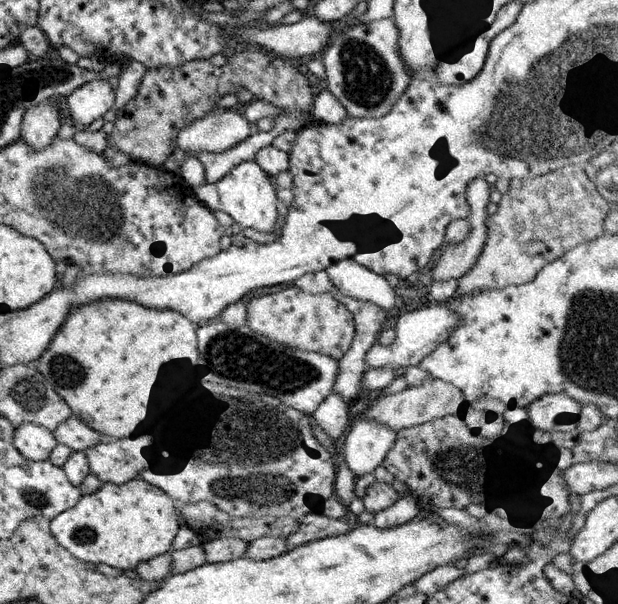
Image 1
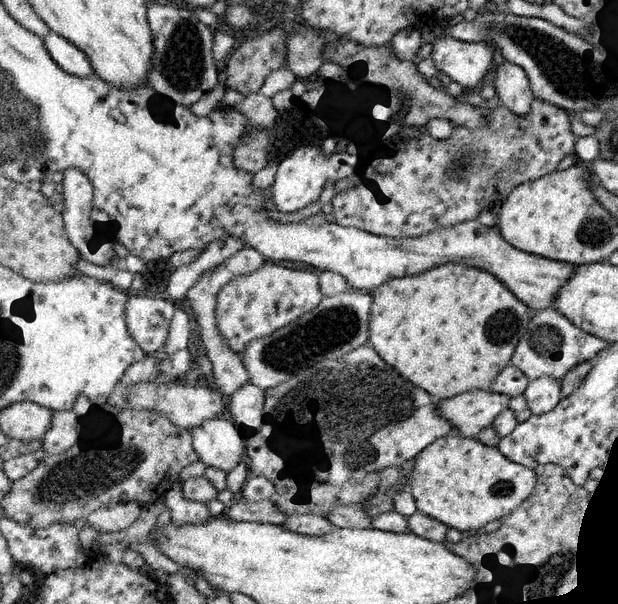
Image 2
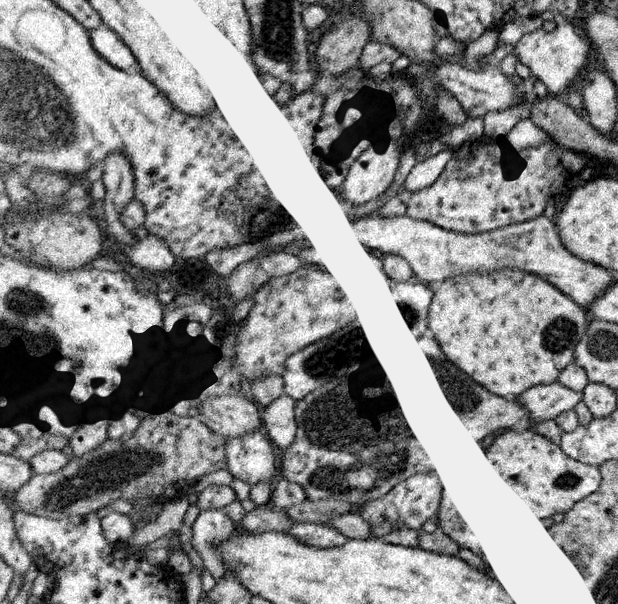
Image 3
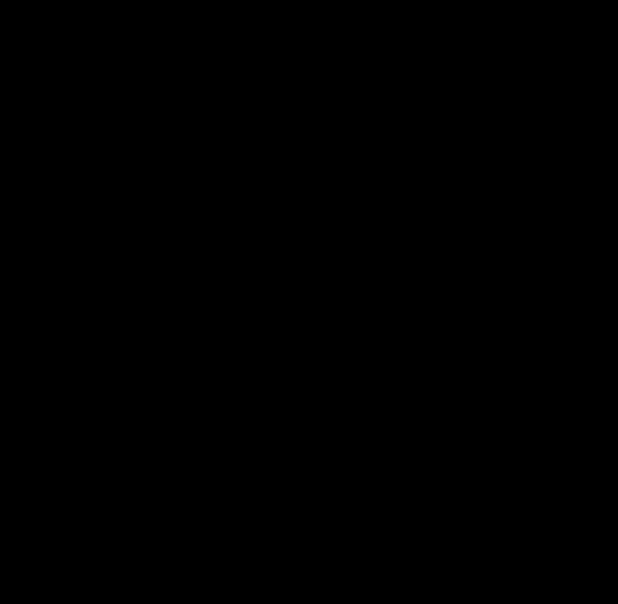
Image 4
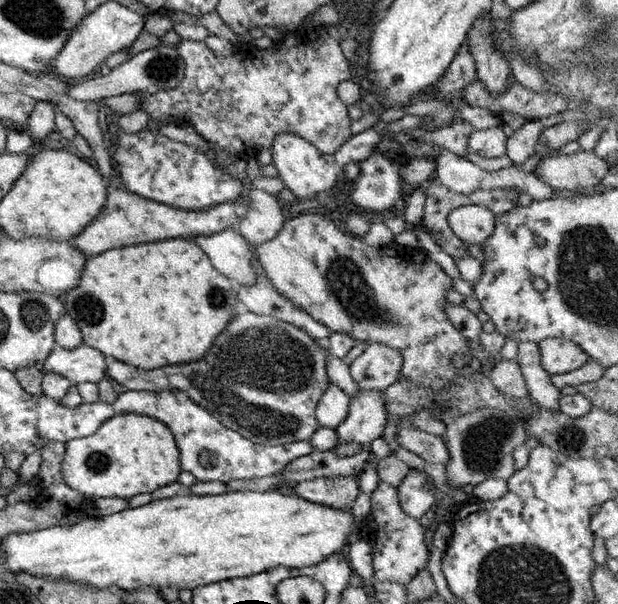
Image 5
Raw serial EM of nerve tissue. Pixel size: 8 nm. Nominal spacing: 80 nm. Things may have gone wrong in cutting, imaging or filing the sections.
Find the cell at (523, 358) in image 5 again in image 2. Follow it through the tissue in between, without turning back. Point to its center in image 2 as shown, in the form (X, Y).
(63, 434)

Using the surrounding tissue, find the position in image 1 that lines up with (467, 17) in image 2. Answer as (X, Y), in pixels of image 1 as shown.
(66, 62)

